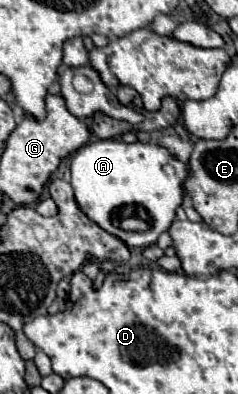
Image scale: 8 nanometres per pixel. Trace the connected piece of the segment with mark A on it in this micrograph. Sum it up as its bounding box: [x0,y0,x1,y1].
[71,139,189,247]

